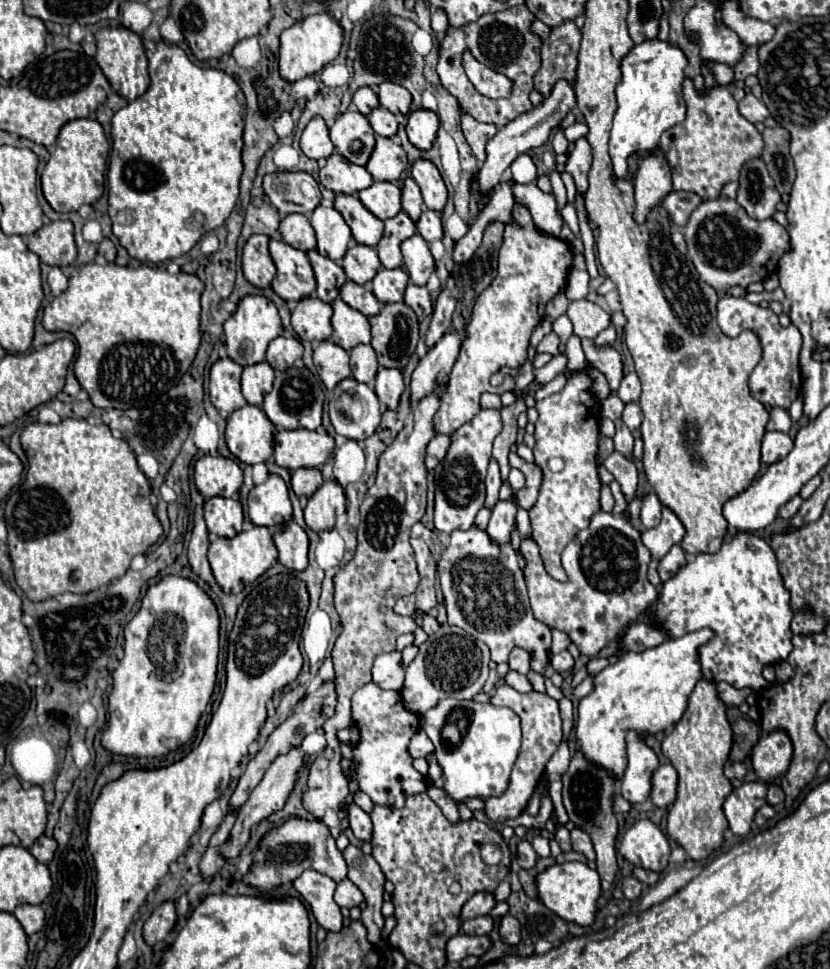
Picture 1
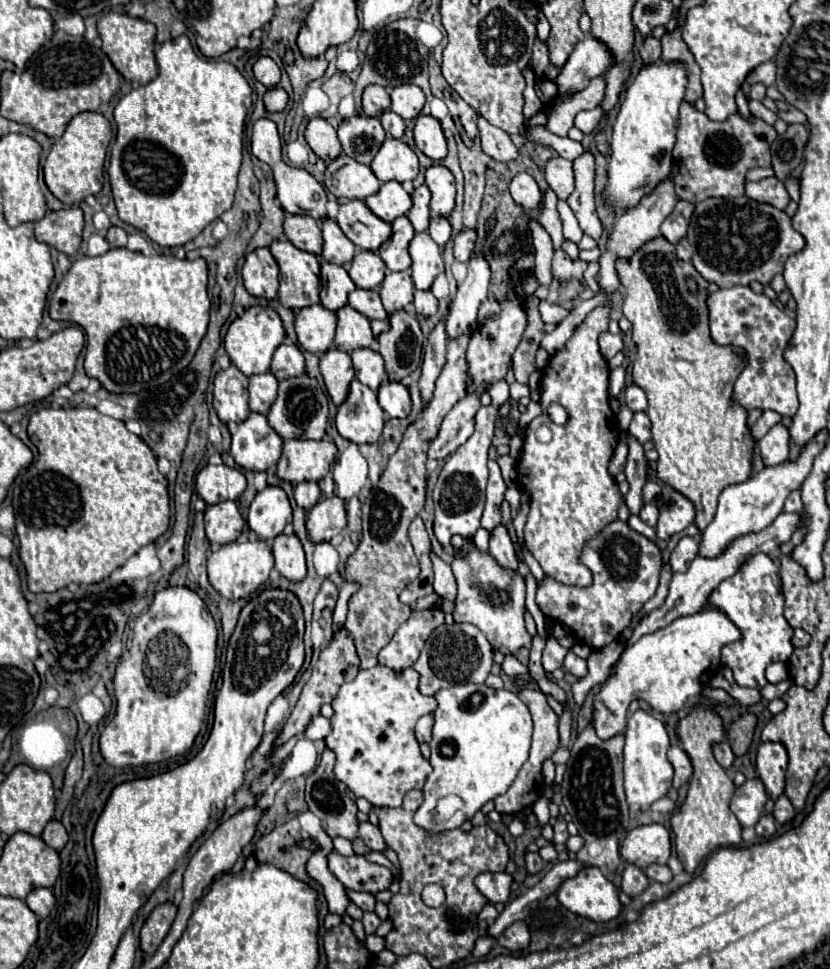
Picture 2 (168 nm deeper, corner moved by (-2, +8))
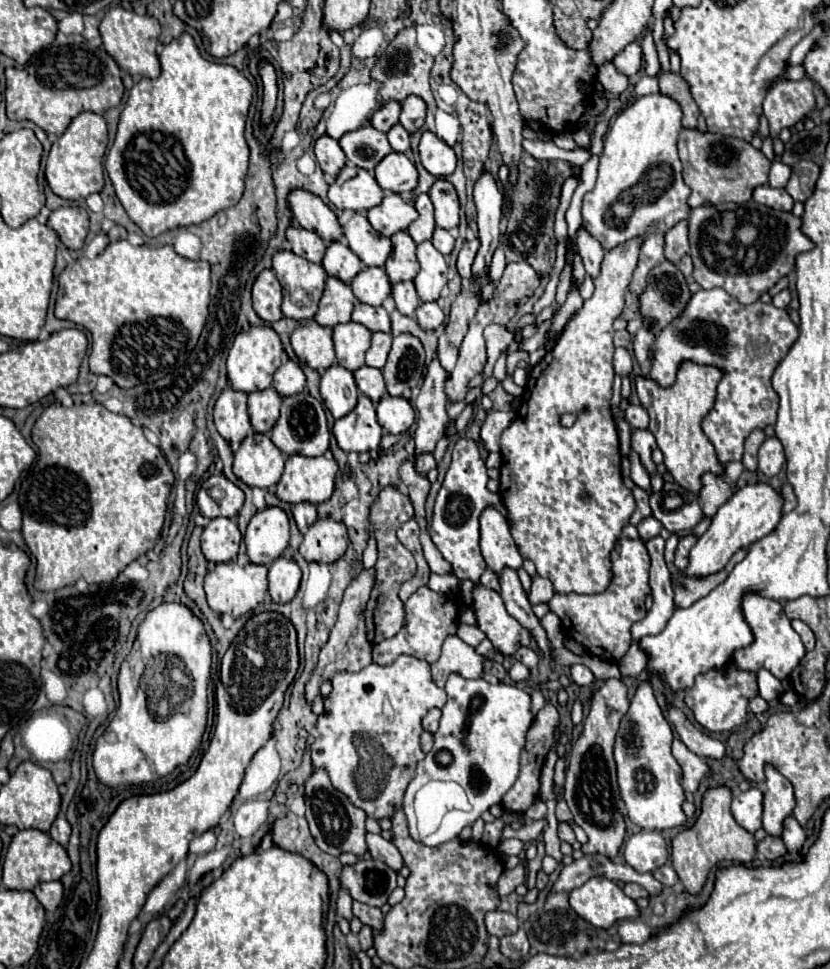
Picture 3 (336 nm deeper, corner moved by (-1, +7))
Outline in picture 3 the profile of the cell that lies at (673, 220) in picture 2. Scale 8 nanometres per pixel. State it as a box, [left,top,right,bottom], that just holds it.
[664,221,688,265]

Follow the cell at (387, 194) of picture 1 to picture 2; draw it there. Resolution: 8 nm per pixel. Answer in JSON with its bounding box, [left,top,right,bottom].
[365,180,411,222]

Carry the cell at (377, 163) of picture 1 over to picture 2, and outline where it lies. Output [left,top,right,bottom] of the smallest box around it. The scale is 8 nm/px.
[371,136,419,182]

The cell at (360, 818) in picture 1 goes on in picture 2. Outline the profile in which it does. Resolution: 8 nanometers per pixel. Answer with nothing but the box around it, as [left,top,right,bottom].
[359,822,385,852]

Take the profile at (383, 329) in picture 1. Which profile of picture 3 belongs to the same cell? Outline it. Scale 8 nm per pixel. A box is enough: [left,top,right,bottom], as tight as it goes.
[382,333,424,399]

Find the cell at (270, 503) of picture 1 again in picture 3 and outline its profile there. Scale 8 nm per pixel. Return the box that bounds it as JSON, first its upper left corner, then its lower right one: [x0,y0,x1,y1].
[244,507,288,567]

